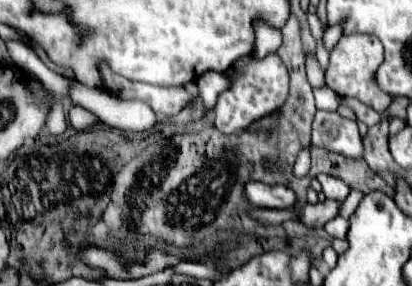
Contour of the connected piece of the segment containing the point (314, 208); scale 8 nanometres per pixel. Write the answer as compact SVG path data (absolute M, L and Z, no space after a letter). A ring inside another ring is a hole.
M324 201L324 203L316 203L316 205L306 205L302 207L300 213L300 221L308 227L308 229L316 229L316 227L324 227L330 219L334 219L338 215L338 201Z

